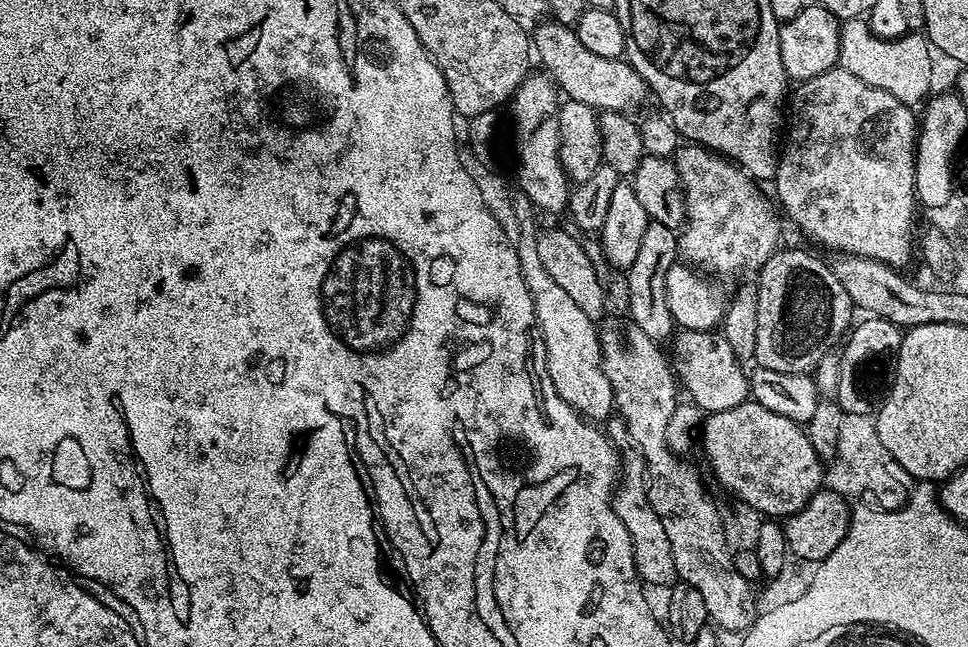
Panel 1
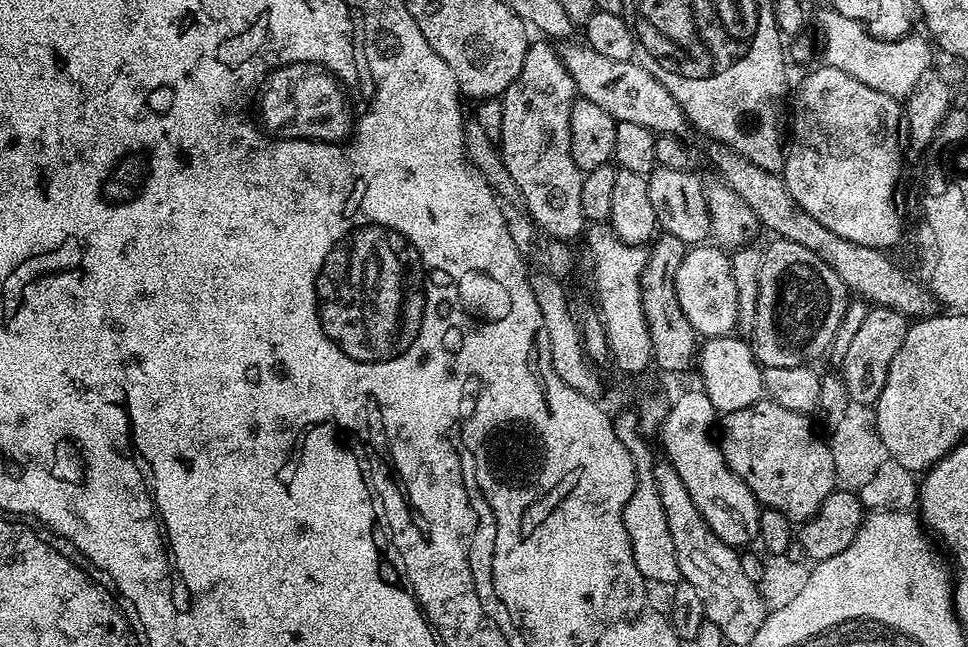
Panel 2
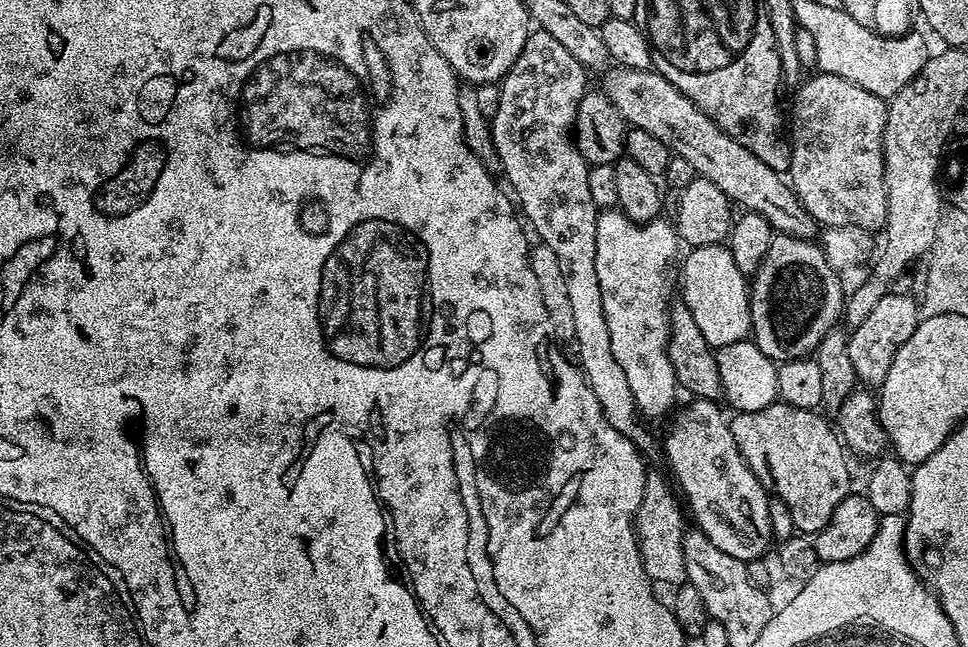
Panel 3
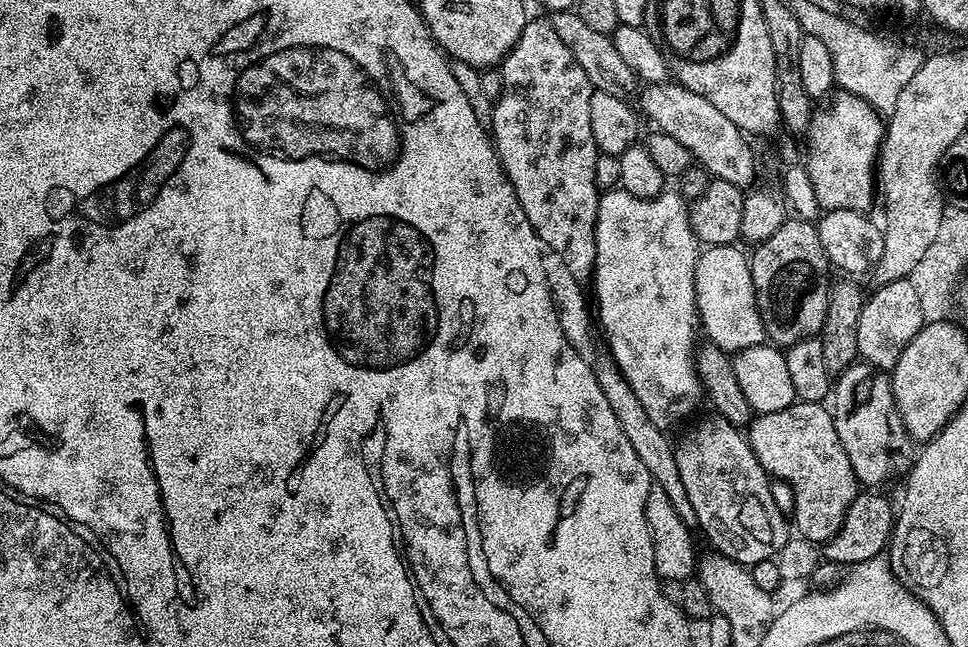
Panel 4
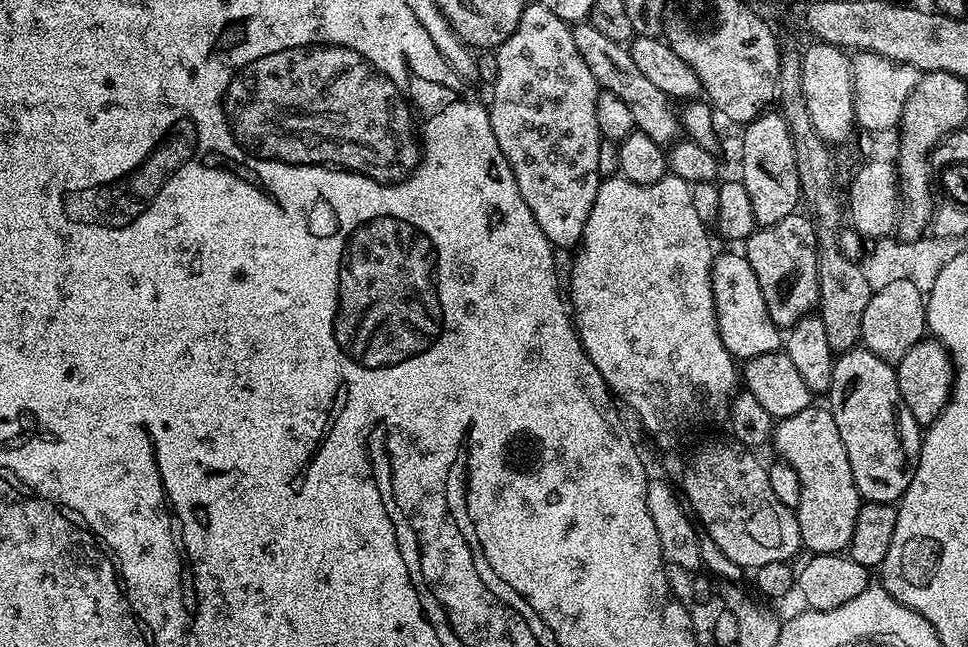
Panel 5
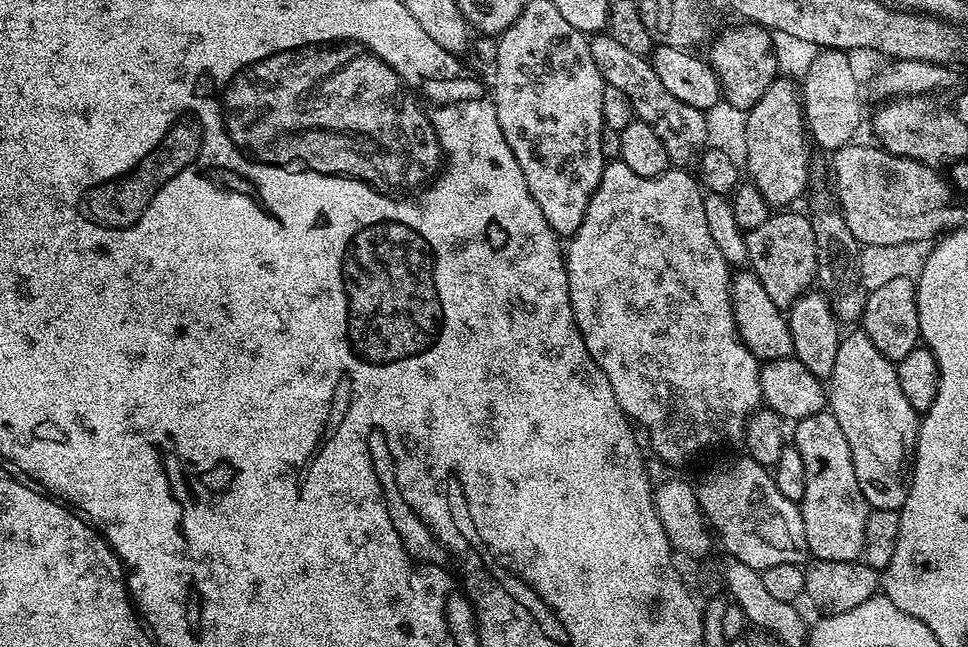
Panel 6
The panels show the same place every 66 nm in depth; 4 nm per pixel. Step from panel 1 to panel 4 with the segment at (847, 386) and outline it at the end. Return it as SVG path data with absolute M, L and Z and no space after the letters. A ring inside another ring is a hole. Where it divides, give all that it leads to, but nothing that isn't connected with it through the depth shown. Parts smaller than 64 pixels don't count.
M911 279L890 282L873 292L872 297L869 295L865 299L858 317L857 357L880 372L891 373L898 358L902 358L902 350L910 346L910 338L914 338L914 334L924 328L926 321L918 300L918 290Z

